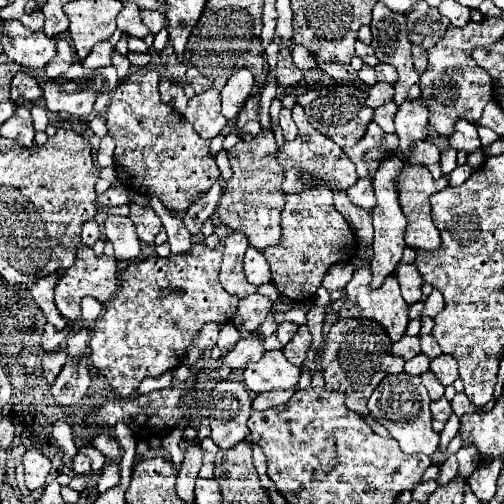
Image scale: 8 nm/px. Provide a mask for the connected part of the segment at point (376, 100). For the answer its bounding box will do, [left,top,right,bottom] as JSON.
[366,82,392,108]

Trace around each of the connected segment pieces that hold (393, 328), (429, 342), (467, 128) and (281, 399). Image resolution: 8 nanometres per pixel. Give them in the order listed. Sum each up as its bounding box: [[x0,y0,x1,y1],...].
[[338,266,410,342],[420,336,442,360],[450,120,482,152],[252,388,298,410]]

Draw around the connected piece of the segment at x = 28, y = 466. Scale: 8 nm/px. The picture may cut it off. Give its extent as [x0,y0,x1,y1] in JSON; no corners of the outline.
[24,450,50,490]

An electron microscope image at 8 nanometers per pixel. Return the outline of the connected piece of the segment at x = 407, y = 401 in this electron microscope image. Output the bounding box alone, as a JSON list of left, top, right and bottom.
[368,372,438,456]

